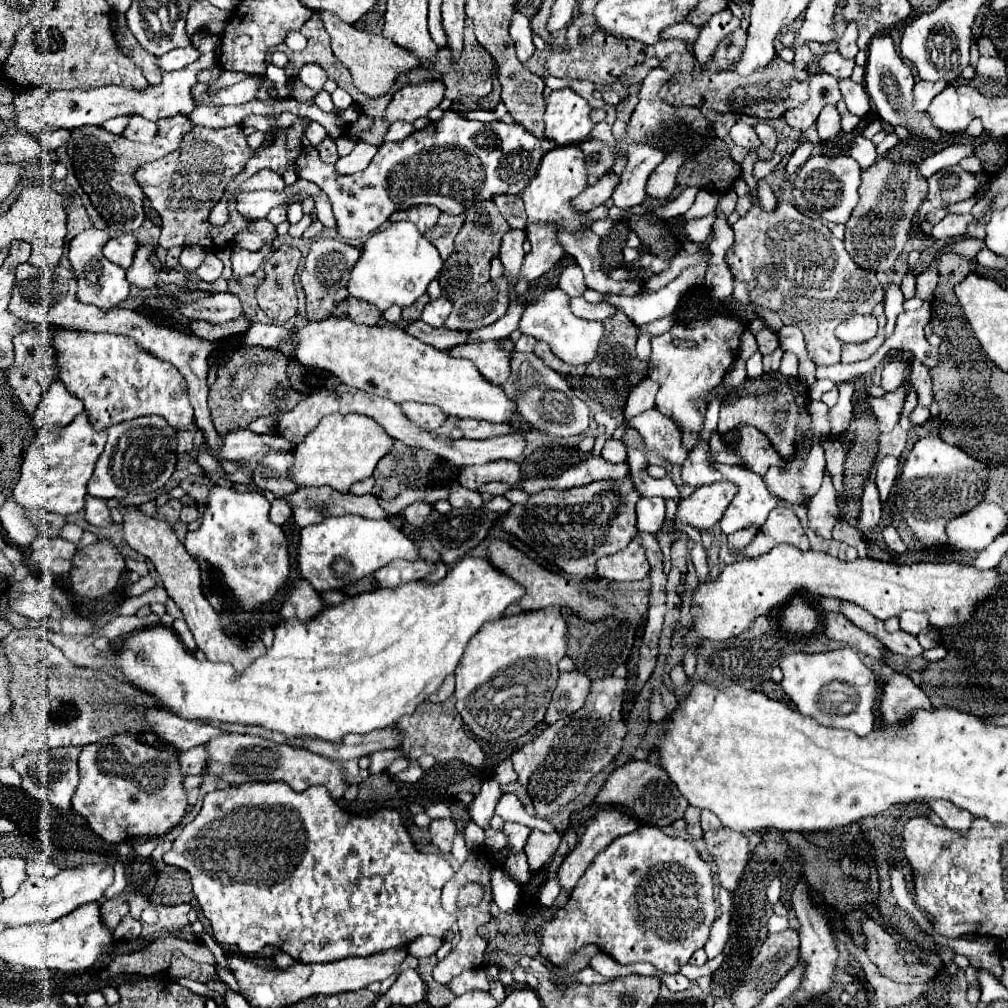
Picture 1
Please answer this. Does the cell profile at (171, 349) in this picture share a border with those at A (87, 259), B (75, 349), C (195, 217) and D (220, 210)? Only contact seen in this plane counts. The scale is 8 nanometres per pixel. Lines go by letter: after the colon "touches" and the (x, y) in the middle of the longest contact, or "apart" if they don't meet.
A: touches (86, 302)
B: touches (145, 352)
C: apart
D: apart

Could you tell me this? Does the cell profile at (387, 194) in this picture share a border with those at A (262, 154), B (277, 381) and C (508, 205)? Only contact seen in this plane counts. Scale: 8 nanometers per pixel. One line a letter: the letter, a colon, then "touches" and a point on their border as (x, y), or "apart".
A: touches (299, 155)
B: apart
C: touches (505, 193)

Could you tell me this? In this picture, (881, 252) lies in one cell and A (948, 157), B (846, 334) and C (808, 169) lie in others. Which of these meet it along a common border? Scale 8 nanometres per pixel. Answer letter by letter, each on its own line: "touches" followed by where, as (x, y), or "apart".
A: touches (920, 172)
B: apart
C: touches (858, 197)

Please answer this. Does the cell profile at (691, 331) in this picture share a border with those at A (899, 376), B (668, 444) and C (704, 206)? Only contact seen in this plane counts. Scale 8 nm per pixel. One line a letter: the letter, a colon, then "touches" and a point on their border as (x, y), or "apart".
A: apart
B: touches (677, 428)
C: apart

